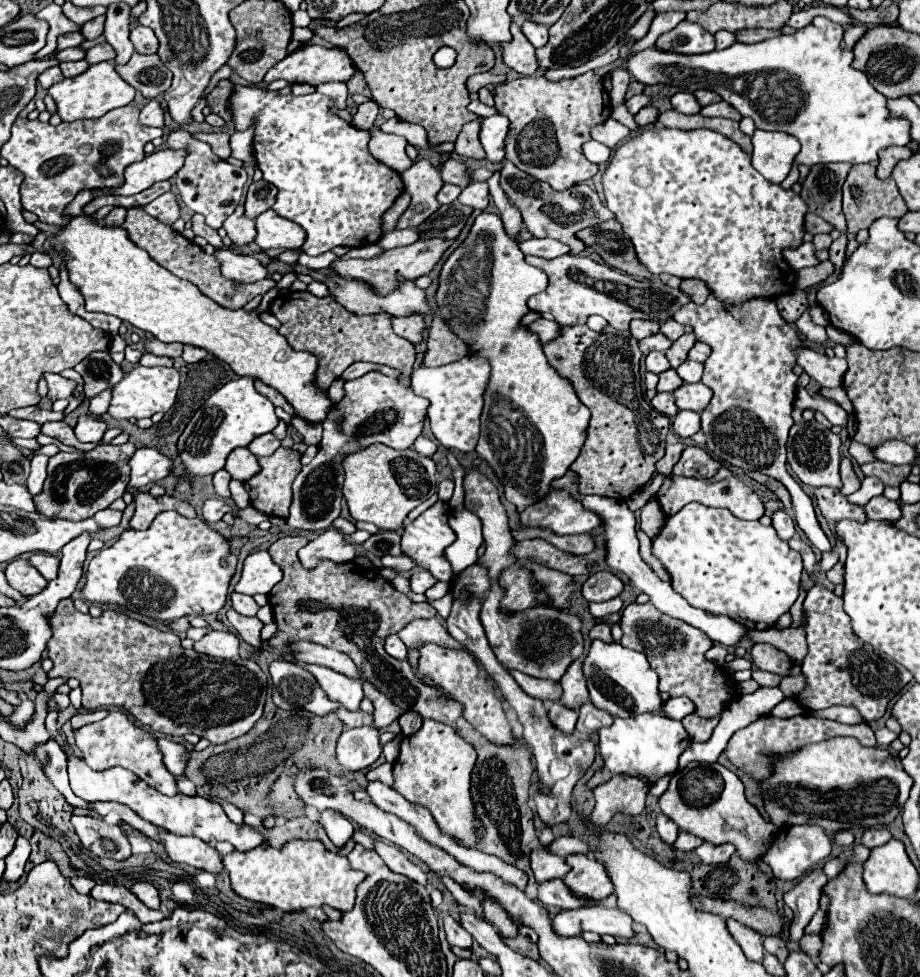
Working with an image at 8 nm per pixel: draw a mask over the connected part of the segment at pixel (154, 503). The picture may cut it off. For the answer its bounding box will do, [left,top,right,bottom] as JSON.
[127,486,197,530]

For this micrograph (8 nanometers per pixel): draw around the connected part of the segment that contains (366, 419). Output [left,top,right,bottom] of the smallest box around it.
[287,370,429,532]

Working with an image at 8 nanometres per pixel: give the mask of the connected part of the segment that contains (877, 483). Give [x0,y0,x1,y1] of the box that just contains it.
[849,476,885,506]

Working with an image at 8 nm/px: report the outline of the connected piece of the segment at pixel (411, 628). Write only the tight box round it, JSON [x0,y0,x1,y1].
[397,618,465,670]

